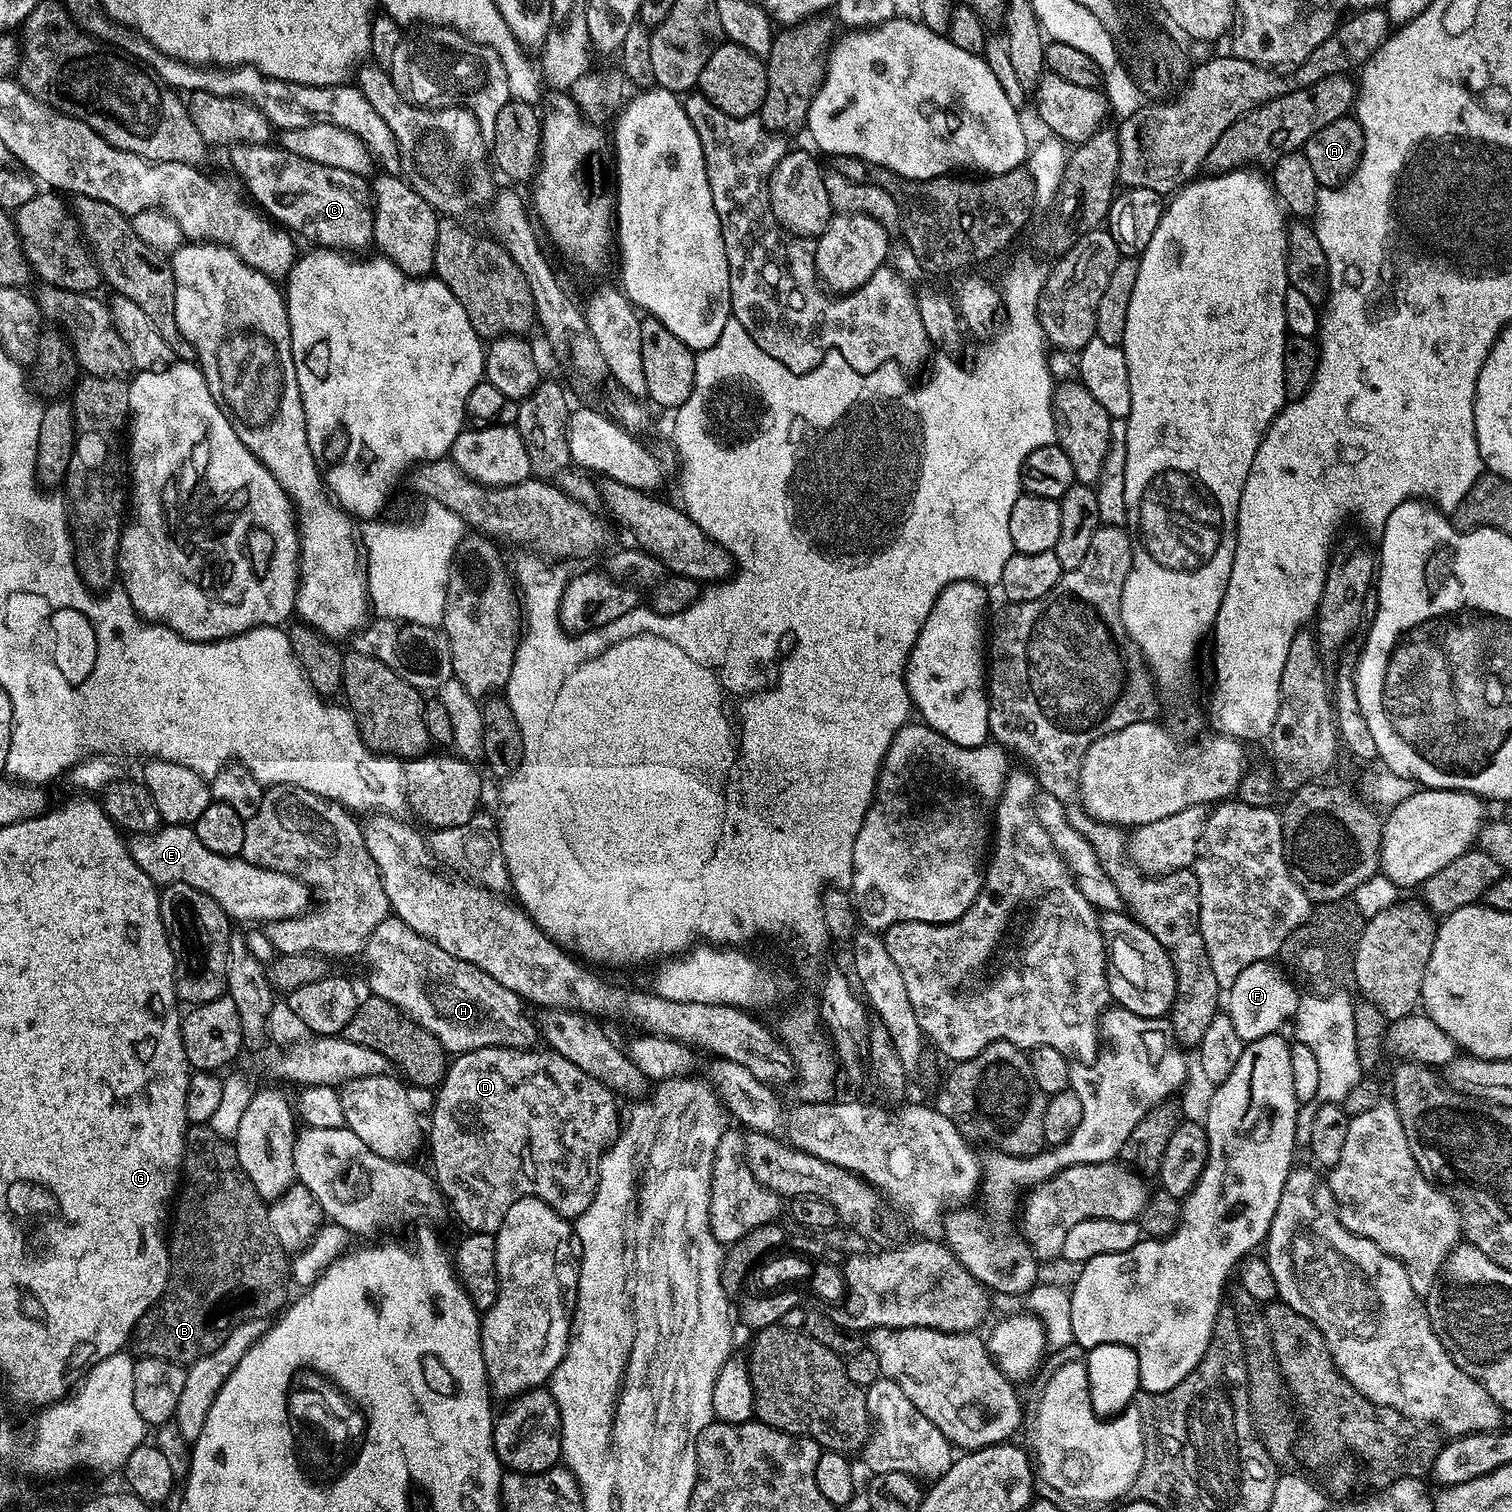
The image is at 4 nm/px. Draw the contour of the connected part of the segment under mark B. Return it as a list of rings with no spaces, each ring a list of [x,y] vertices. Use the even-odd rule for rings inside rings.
[[[192,1126],[184,1133],[182,1187],[179,1189],[178,1199],[174,1204],[174,1212],[175,1208],[176,1221],[173,1224],[171,1221],[170,1235],[166,1240],[168,1246],[168,1284],[164,1287],[164,1292],[159,1300],[149,1310],[148,1315],[136,1323],[136,1329],[132,1331],[130,1337],[130,1344],[131,1347],[134,1346],[140,1351],[141,1357],[162,1358],[181,1366],[187,1366],[198,1358],[218,1350],[218,1346],[222,1346],[222,1342],[226,1342],[226,1338],[230,1338],[232,1331],[238,1326],[242,1326],[242,1322],[267,1321],[269,1318],[275,1317],[285,1307],[286,1301],[289,1299],[288,1286],[290,1287],[290,1284],[286,1279],[286,1260],[284,1264],[286,1252],[281,1248],[278,1238],[274,1236],[274,1231],[270,1228],[269,1205],[258,1194],[258,1190],[254,1190],[254,1182],[250,1182],[250,1178],[246,1178],[246,1170],[242,1170],[242,1162],[238,1162],[235,1143],[231,1139],[219,1136],[210,1126]]]

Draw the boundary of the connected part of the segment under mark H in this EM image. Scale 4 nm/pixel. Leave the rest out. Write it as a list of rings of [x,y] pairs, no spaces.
[[[394,914],[378,925],[365,944],[362,956],[368,959],[372,970],[368,978],[371,995],[386,998],[386,1002],[398,1006],[411,1020],[418,1022],[418,1026],[430,1030],[430,1034],[434,1034],[449,1053],[459,1054],[475,1048],[528,1048],[531,1040],[537,1039],[537,1025],[528,1021],[524,1014],[526,1006],[520,997],[506,990],[506,986],[494,982],[494,978],[478,970],[478,966],[462,962],[454,958],[454,954],[446,954],[442,946],[422,938],[422,934],[410,930],[410,926]]]

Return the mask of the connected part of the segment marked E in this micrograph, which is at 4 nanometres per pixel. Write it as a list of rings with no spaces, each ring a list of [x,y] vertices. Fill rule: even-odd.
[[[187,824],[161,826],[157,832],[146,836],[136,836],[130,847],[134,862],[158,886],[166,884],[185,884],[202,890],[222,906],[224,913],[233,921],[262,920],[269,922],[292,919],[303,915],[309,909],[312,892],[307,884],[293,876],[281,872],[256,868],[240,856],[223,856],[206,850],[198,842],[195,827]]]

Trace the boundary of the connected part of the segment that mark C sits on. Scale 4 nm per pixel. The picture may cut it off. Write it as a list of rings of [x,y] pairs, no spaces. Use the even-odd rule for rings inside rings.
[[[271,143],[232,144],[230,151],[233,170],[244,179],[249,194],[273,216],[271,219],[277,225],[297,237],[300,235],[313,240],[313,245],[322,248],[352,250],[348,248],[364,248],[373,243],[370,188],[365,177],[350,174],[350,170],[338,170],[334,166],[322,166],[318,162],[298,158],[298,154],[290,154],[283,146],[272,147]]]

